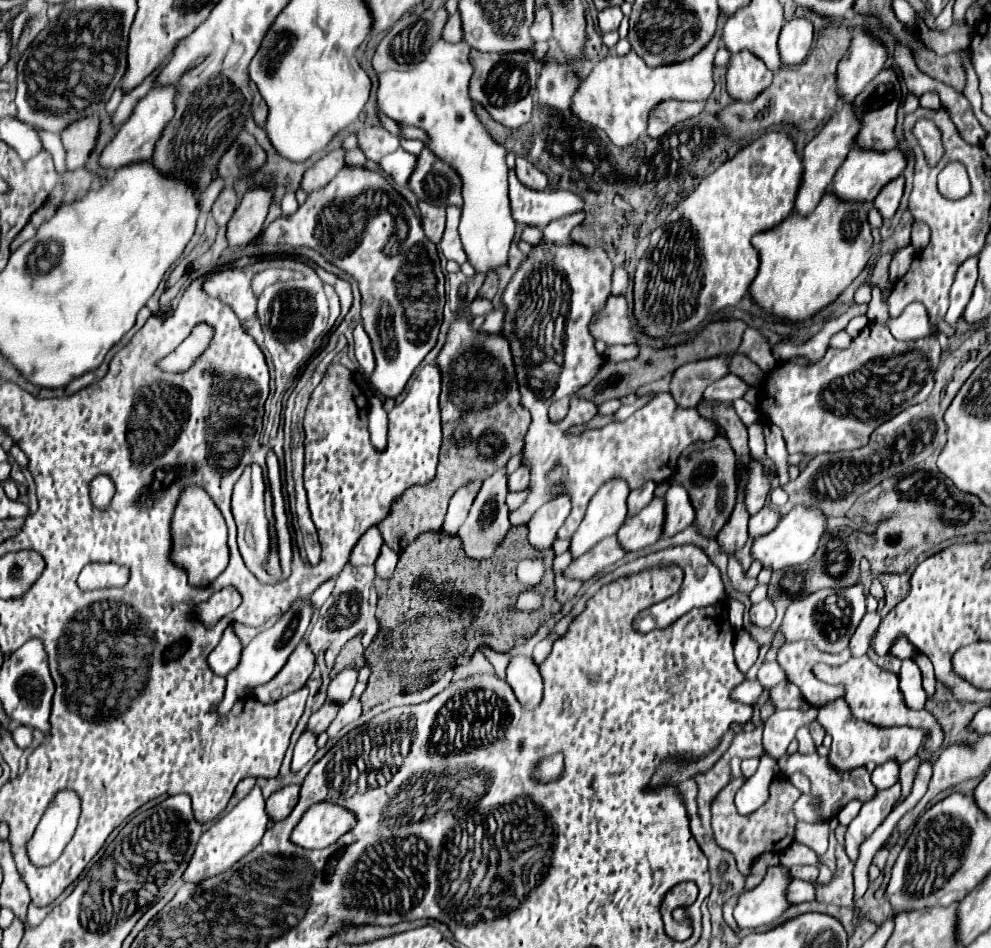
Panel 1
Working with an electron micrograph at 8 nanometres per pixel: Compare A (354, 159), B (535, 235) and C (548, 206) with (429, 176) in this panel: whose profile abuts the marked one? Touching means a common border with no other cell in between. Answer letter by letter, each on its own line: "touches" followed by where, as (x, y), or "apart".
A: apart
B: apart
C: apart

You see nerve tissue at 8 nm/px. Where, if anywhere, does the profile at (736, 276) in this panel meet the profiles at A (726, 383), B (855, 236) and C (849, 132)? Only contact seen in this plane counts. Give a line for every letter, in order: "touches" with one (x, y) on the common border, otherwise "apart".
A: apart
B: touches (757, 249)
C: touches (800, 182)

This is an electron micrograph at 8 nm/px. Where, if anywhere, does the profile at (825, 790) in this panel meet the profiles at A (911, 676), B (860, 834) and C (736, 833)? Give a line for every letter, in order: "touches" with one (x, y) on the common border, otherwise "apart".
A: apart
B: touches (870, 796)
C: touches (794, 806)

